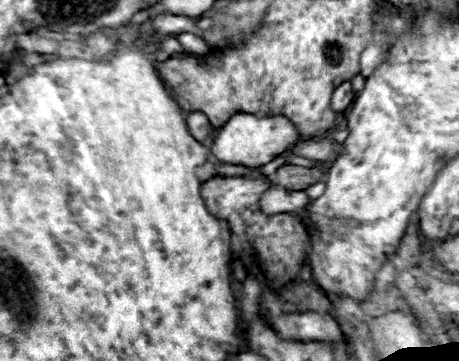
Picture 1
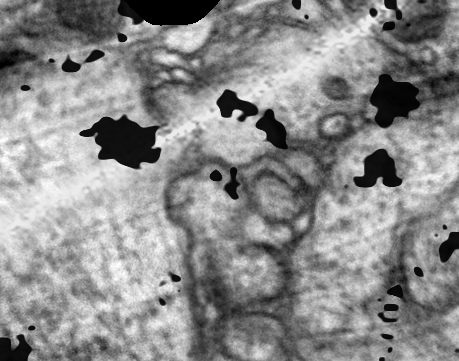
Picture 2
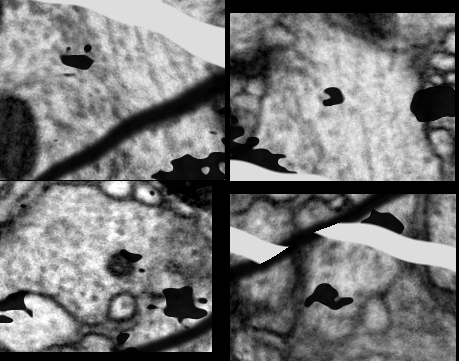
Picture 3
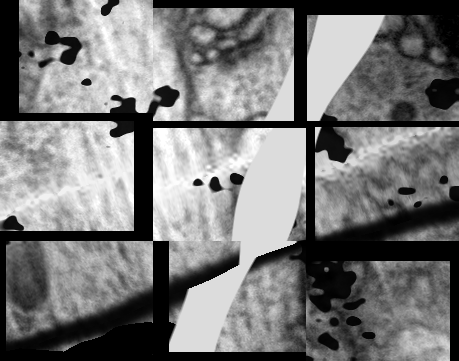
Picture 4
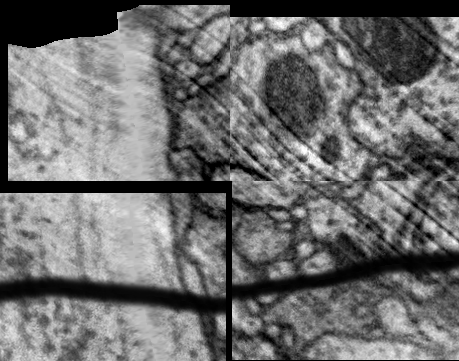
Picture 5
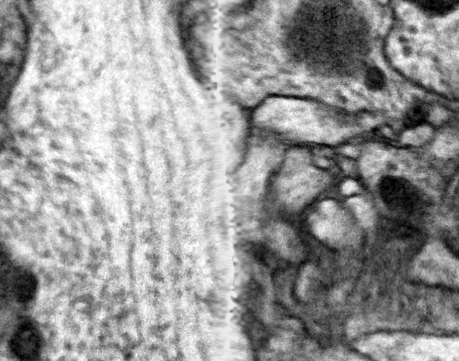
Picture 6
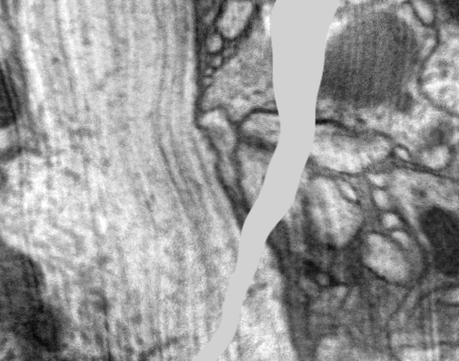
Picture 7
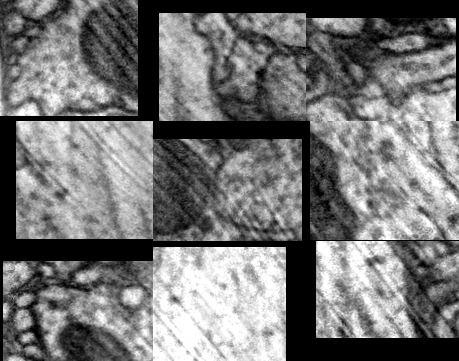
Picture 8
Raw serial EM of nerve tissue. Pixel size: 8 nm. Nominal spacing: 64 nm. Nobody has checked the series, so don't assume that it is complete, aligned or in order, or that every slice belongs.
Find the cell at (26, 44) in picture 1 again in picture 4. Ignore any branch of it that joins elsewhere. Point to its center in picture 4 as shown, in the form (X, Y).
(60, 7)

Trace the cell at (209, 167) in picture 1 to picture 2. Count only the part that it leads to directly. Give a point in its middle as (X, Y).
(192, 158)

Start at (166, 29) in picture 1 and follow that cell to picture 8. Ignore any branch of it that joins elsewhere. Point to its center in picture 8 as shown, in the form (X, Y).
(15, 23)

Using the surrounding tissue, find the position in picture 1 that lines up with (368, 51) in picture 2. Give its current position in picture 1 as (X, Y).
(355, 5)

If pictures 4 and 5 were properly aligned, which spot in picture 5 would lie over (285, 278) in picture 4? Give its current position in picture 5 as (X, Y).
(184, 322)

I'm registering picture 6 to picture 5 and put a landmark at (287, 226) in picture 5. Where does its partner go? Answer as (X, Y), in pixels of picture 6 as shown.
(330, 164)

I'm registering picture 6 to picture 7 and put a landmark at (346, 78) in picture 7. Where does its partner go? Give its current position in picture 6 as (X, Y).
(311, 55)

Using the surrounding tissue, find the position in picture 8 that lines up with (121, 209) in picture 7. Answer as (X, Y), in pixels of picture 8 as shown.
(115, 218)

